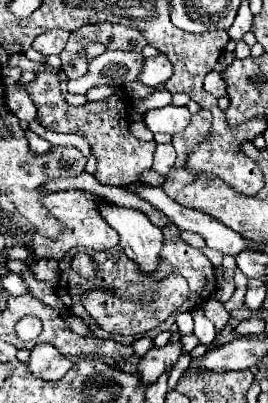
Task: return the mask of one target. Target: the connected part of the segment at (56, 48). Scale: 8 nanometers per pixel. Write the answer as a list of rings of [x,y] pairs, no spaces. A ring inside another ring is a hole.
[[[53,29],[53,31],[37,35],[37,39],[33,41],[33,49],[39,51],[41,55],[59,55],[63,51],[67,39],[69,39],[67,31]]]

